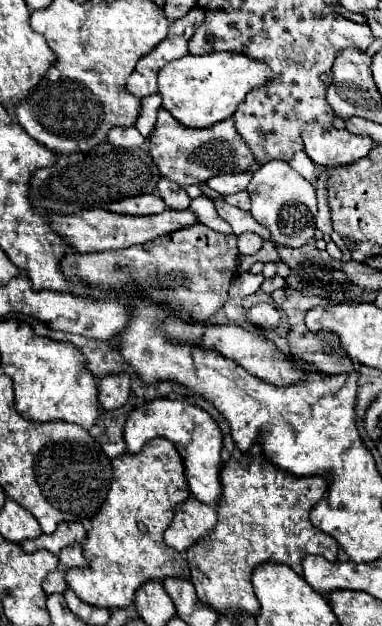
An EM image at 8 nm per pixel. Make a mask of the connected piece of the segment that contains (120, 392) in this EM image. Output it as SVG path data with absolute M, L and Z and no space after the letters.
M116 374L112 378L102 378L98 382L98 400L104 410L118 410L130 396L130 378L126 374Z

